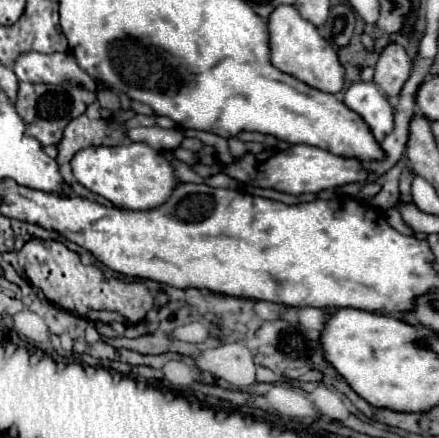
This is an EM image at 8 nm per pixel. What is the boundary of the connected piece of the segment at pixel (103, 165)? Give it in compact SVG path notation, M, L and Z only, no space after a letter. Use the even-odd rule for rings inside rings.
M125 143L121 147L87 147L71 161L73 177L89 191L109 199L115 207L149 211L161 207L173 193L177 179L171 161L147 143Z

